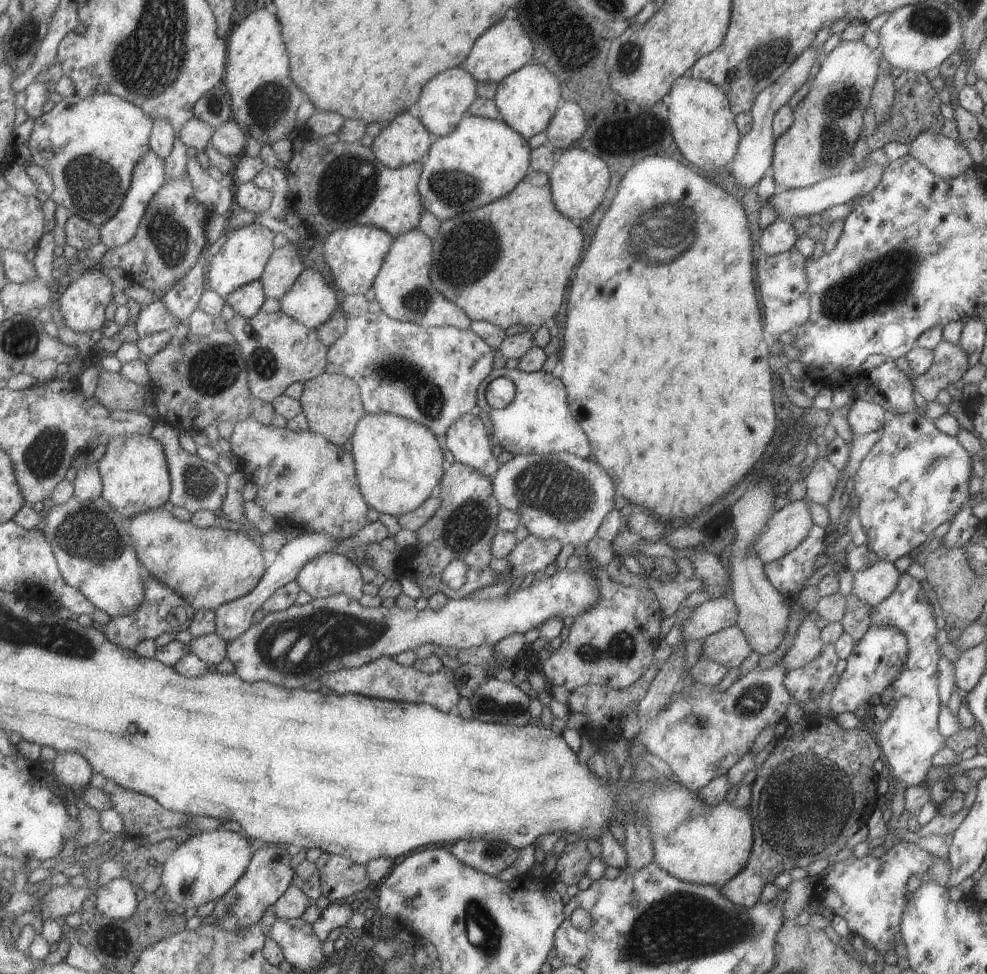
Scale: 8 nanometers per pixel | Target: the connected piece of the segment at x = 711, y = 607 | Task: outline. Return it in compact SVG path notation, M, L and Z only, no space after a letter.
M731 598L710 599L691 610L689 618L681 624L682 641L701 640L707 636L735 625L737 612Z

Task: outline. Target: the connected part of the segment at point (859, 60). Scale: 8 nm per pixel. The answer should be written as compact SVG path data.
M862 40L845 41L820 60L819 70L814 76L805 97L793 109L793 124L774 140L771 170L773 181L787 189L809 187L824 179L840 175L852 167L851 148L862 135L863 115L869 106L872 87L879 70L876 52L869 49Z

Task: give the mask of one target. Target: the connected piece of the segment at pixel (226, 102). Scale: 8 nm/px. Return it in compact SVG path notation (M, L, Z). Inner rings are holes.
M223 84L211 88L211 91L195 104L194 110L197 119L215 128L220 128L234 116L231 96Z

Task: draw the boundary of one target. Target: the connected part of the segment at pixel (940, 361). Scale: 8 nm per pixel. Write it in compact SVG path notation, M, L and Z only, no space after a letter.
M941 340L932 352L933 360L929 369L911 378L914 392L927 403L936 401L939 390L945 389L949 383L958 382L969 368L967 356L958 344Z

